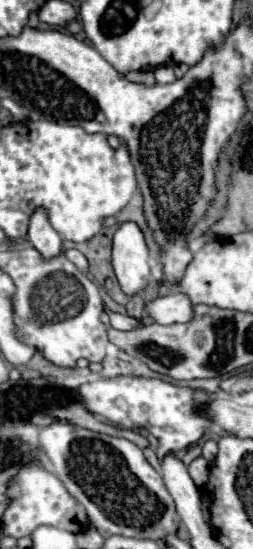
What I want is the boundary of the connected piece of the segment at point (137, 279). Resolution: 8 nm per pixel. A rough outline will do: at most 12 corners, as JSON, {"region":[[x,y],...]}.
{"region":[[134,222],[114,234],[112,266],[126,296],[150,280],[148,248]]}

